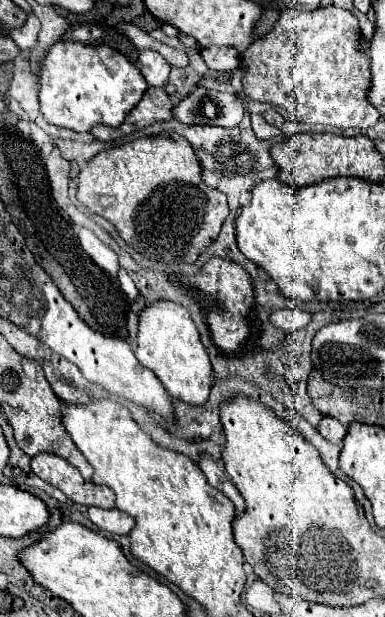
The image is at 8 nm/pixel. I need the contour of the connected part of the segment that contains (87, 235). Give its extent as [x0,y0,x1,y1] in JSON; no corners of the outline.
[79,230,119,276]

